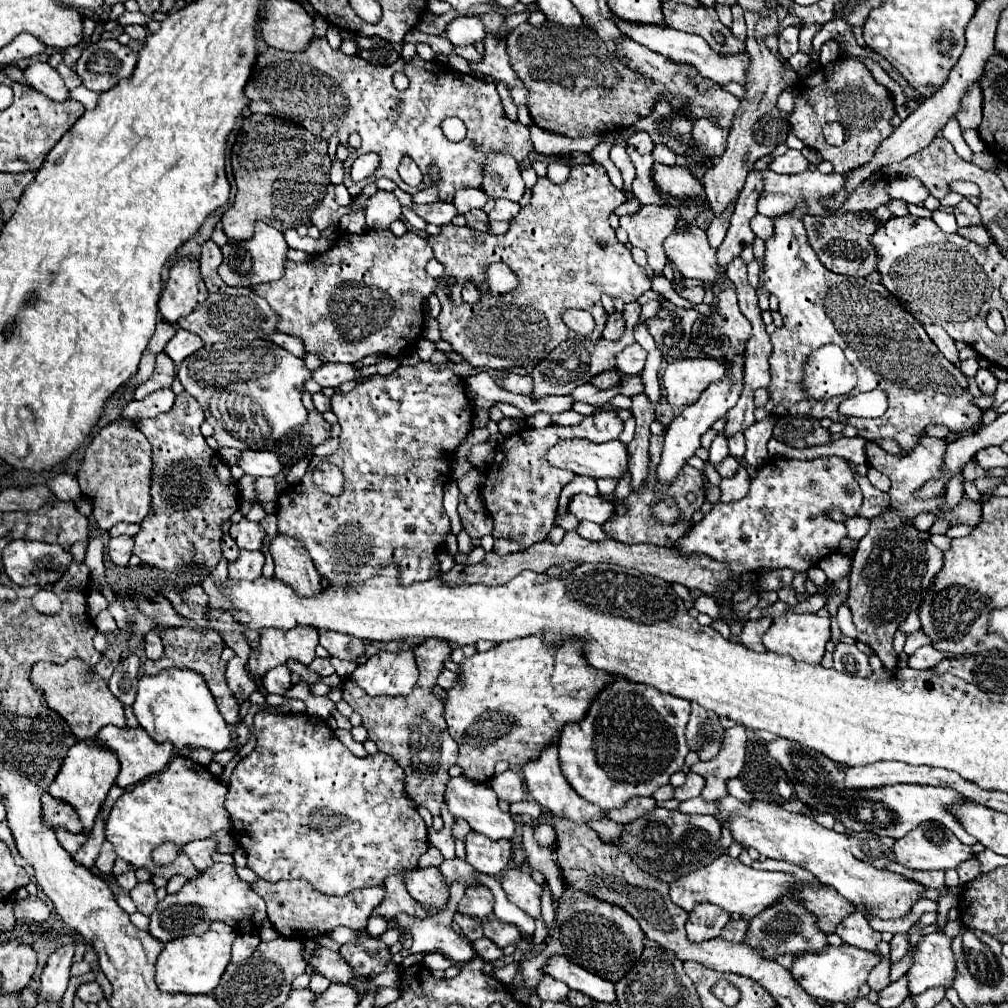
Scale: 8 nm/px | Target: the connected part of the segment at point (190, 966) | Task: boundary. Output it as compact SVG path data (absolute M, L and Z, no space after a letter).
M213 921L203 935L177 937L165 943L157 959L157 987L165 993L189 993L189 995L209 995L217 987L227 963L231 961L231 945L235 931L221 923Z

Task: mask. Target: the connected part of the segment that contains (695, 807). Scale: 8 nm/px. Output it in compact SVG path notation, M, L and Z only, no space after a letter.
M701 797L681 801L679 811L681 813L701 813L701 815L715 815L717 817L717 805L711 803L711 801L703 801Z

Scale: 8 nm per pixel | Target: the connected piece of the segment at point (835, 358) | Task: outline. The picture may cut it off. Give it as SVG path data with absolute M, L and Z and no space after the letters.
M823 345L807 357L803 389L811 399L821 401L837 395L847 395L855 385L855 369L845 359L841 347Z

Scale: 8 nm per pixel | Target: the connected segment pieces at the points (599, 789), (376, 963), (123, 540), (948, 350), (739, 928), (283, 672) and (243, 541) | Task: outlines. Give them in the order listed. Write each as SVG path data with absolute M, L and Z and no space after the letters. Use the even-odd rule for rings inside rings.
M615 679L595 697L581 721L567 723L563 727L559 735L559 761L563 775L583 799L595 803L601 809L621 807L635 795L651 795L653 789L667 785L669 777L683 767L683 759L689 753L685 739L689 713L691 705L681 697L661 693L659 689L653 689L649 685Z
M361 935L355 943L343 943L339 949L339 955L351 965L353 977L357 979L369 979L375 975L381 975L391 961L389 945L385 945L379 939L371 939L367 935ZM371 953L377 953L371 957Z
M129 535L111 537L109 541L109 557L115 565L127 565L129 557L133 555L133 539Z
M923 325L927 335L931 337L931 341L939 347L939 351L951 361L951 363L957 363L959 361L959 351L955 347L955 341L937 325Z
M745 919L729 921L729 925L725 927L725 933L721 933L721 937L727 941L745 941L747 927L749 927L749 921L745 921Z
M285 665L269 669L263 675L263 687L265 687L267 693L285 695L289 691L289 687L291 687L291 671Z
M245 517L239 523L231 525L229 535L241 549L261 549L265 541L265 529L261 527L261 523L249 521Z

